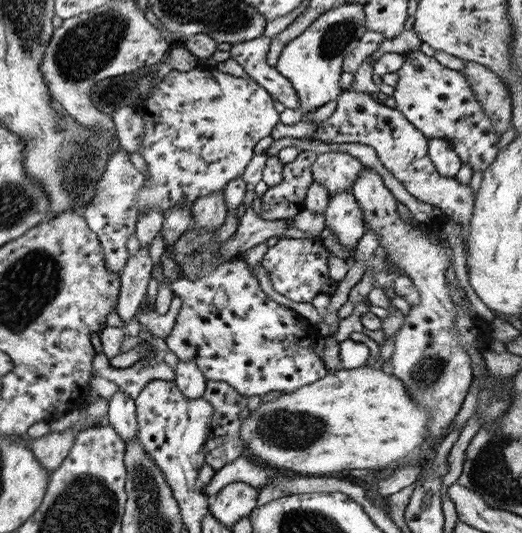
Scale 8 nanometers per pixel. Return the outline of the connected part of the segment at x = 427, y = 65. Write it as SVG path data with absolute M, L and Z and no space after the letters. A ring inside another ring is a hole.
M407 52L400 54L404 57L403 64L396 72L397 82L394 86L392 98L396 104L395 110L402 114L412 126L416 127L427 139L443 138L450 142L461 163L467 162L473 171L484 170L493 160L497 153L496 143L500 135L495 134L492 122L484 116L477 98L474 96L468 80L464 74L456 70L448 70L433 58L429 58L422 52Z

